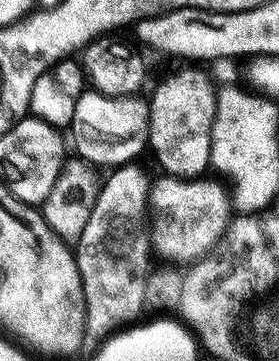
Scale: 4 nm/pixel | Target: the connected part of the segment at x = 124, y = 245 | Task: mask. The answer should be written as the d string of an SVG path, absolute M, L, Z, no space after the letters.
M136 164L115 167L99 187L88 223L74 248L76 266L83 281L87 312L85 331L112 334L135 321L143 311L145 282L152 257L148 207L151 183Z

